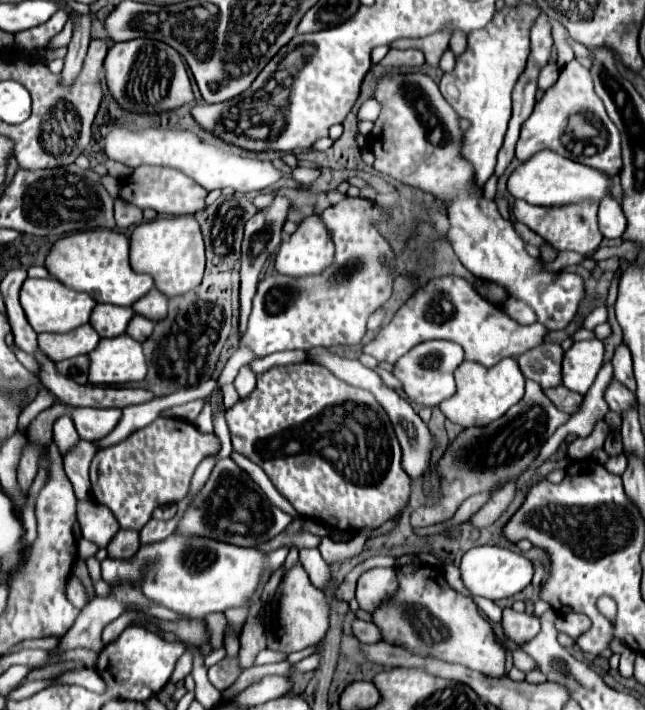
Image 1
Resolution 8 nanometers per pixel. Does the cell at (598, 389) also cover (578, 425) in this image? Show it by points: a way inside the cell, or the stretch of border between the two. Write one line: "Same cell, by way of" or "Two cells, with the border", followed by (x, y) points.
Same cell, by way of (592, 408)

